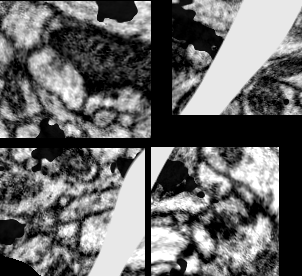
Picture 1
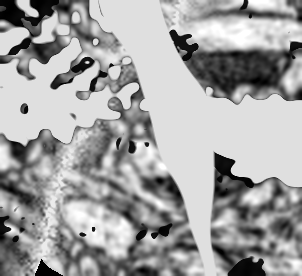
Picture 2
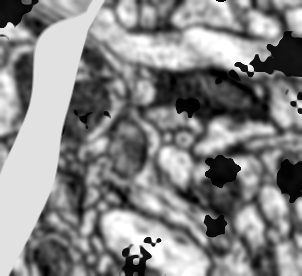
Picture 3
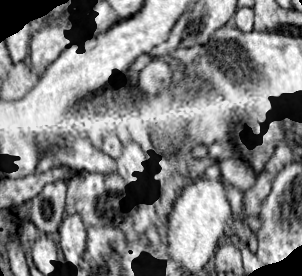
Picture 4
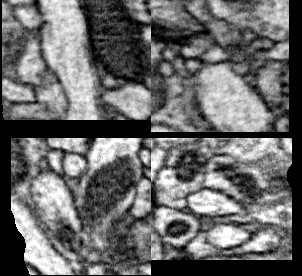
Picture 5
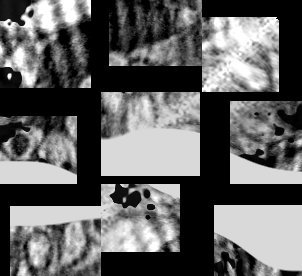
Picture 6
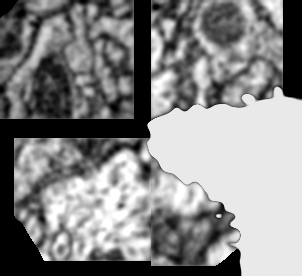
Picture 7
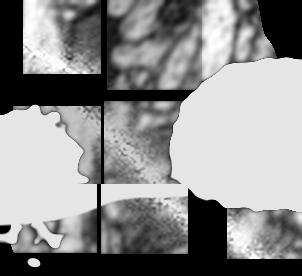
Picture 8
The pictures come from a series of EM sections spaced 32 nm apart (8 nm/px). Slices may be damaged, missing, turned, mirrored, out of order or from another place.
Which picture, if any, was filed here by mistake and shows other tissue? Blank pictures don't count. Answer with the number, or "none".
7

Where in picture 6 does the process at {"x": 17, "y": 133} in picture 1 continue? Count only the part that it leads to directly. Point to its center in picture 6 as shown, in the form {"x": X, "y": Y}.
{"x": 73, "y": 241}

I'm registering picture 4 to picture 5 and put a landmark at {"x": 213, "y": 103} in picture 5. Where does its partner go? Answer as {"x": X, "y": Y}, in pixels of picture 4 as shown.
{"x": 189, "y": 210}

